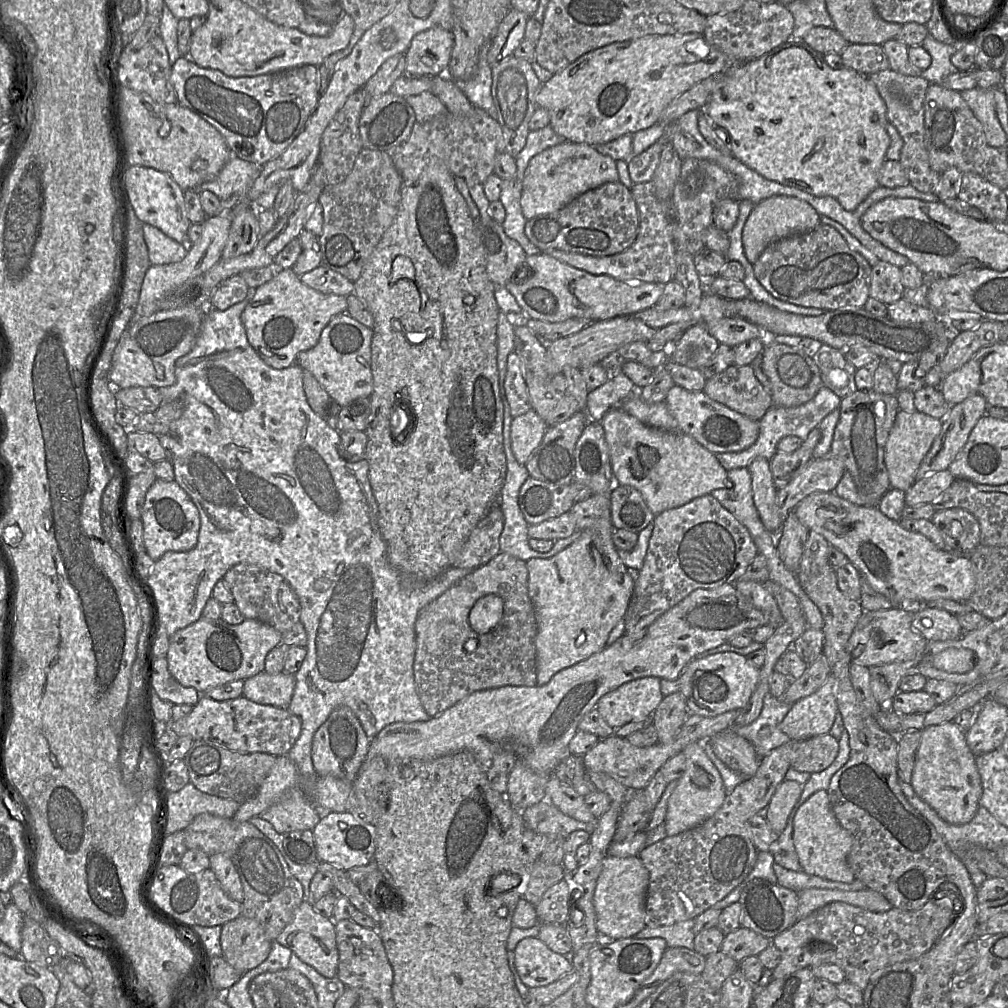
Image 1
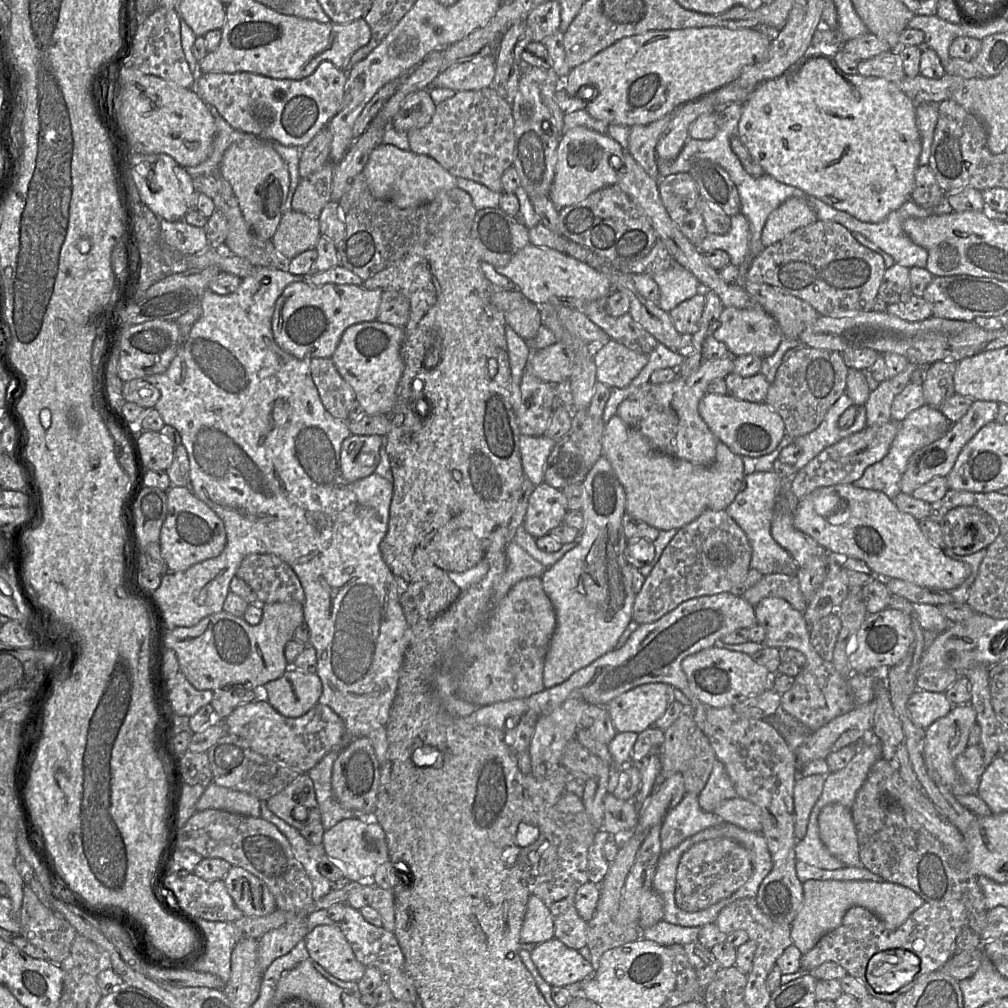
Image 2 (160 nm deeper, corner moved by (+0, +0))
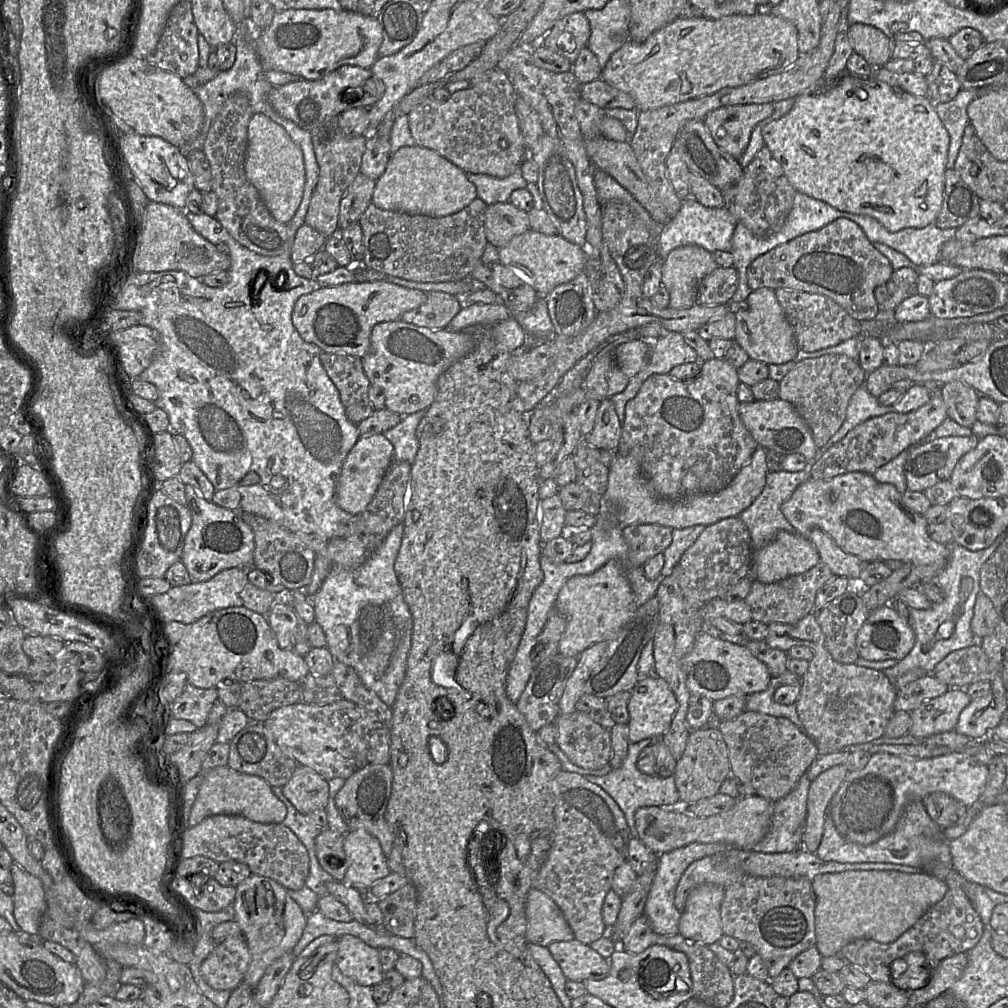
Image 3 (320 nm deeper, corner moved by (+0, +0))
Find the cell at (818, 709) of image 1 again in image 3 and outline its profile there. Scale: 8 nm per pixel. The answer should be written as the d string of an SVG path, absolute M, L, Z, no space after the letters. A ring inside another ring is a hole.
M888 604L870 612L857 634L856 648L866 660L901 660L912 650L915 641L909 622Z

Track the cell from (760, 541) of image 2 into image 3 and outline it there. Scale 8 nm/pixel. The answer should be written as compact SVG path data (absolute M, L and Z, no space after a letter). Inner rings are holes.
M805 468L799 472L787 472L784 470L768 472L766 483L761 494L739 515L739 518L746 524L751 536L752 565L749 574L750 578L756 579L756 570L753 564L753 551L758 551L766 546L780 531L784 530L795 533L795 529L782 513L781 506L793 495L798 486L808 479L809 468Z

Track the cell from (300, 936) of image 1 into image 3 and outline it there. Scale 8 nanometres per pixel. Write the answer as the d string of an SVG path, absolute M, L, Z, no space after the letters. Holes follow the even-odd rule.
M342 935L336 938L338 944L335 966L347 977L361 986L372 987L384 982L379 950L357 937Z

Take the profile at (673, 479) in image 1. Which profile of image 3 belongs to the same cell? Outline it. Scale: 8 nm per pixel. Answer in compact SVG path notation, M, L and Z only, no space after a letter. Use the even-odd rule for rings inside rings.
M758 446L749 462L725 489L716 493L696 494L681 500L668 500L653 491L635 459L616 450L608 467L608 487L602 497L604 509L612 512L623 528L636 524L659 524L681 529L693 525L708 526L725 518L739 517L763 491L769 472L766 458L766 450Z

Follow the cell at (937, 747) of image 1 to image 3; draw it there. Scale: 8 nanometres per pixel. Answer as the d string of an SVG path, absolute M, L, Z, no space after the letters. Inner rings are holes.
M990 693L980 699L972 700L962 710L954 731L973 739L982 739L990 736L1002 721L1003 713L1000 712Z

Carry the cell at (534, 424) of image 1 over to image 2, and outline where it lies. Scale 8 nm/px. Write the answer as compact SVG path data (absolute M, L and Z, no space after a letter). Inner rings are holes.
M521 434L519 445L525 478L535 486L544 482L544 468L555 441L541 436Z

